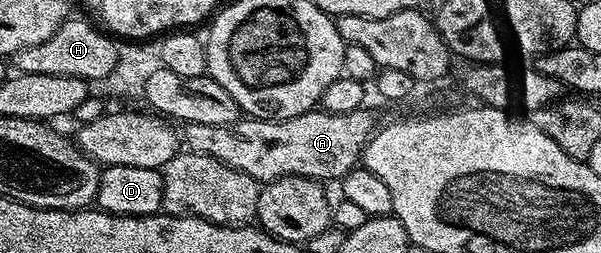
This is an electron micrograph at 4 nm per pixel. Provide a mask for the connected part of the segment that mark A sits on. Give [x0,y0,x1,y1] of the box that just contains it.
[185,107,372,183]

